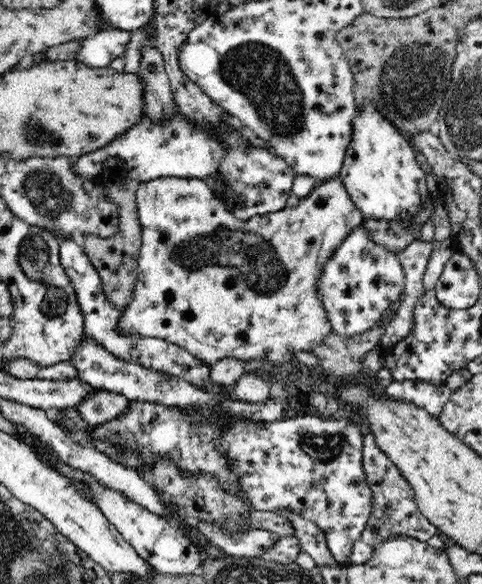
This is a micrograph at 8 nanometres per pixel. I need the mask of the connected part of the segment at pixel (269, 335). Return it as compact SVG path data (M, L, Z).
M336 177L328 180L328 183L316 185L305 197L301 198L295 207L286 207L282 211L275 211L264 215L256 215L248 221L238 219L233 213L225 209L225 203L216 196L209 187L205 178L158 178L151 182L139 182L136 191L136 207L139 208L139 221L142 224L142 242L139 259L137 262L137 281L132 301L123 310L119 327L124 333L132 333L139 336L147 336L150 339L165 339L187 349L191 355L204 363L214 365L222 359L263 360L271 365L288 365L294 358L295 352L312 353L312 348L319 344L324 337L332 332L330 320L328 320L327 308L323 306L323 300L319 298L319 282L323 275L324 266L331 262L336 249L342 246L344 239L352 234L363 224L363 213L354 205L354 202L345 192L341 179Z

